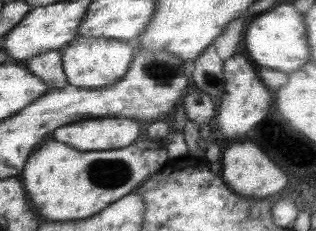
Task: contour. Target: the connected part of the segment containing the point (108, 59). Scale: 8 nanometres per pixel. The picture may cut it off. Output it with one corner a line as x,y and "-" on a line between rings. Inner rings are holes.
76,36
59,52
66,82
75,87
95,89
119,81
125,75
127,68
130,67
137,49
131,42
109,39
103,36

